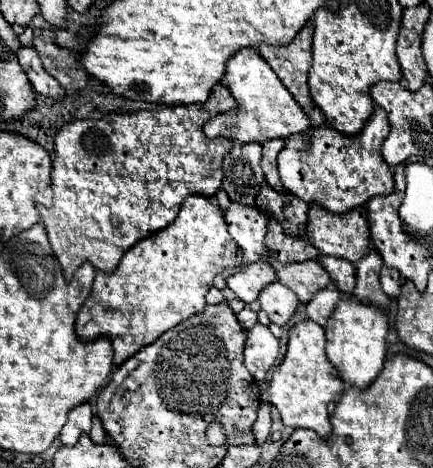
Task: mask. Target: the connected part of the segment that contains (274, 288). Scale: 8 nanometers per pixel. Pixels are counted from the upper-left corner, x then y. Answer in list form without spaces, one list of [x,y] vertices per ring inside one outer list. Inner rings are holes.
[[[269,283],[261,293],[259,293],[259,303],[261,303],[261,309],[269,315],[269,319],[277,325],[285,325],[291,315],[295,313],[297,305],[299,305],[299,299],[297,295],[283,287],[281,283]]]

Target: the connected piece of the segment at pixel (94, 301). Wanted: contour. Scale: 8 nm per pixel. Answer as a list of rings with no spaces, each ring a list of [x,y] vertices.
[[[201,193],[189,195],[183,201],[177,219],[169,223],[163,231],[157,231],[151,237],[141,239],[129,251],[125,251],[113,273],[97,271],[91,297],[85,301],[75,321],[77,335],[81,339],[95,339],[95,331],[103,331],[103,335],[107,335],[113,341],[115,365],[121,365],[141,347],[161,337],[167,329],[201,313],[205,309],[205,293],[213,285],[215,275],[221,273],[225,267],[237,267],[241,263],[243,251],[239,251],[239,245],[231,239],[223,211],[215,203],[215,197],[207,197]]]

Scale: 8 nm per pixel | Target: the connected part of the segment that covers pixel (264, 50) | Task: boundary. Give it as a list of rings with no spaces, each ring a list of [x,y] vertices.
[[[309,21],[287,47],[271,47],[261,43],[259,53],[269,63],[269,67],[277,73],[281,83],[295,97],[299,107],[311,117],[315,123],[323,123],[323,115],[313,103],[307,87],[307,73],[311,67],[311,39],[313,39],[313,23]]]

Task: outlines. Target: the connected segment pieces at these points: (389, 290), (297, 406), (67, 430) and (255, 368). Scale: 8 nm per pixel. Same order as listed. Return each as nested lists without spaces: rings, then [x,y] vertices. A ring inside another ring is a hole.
[[[383,267],[379,277],[381,277],[383,291],[387,295],[391,295],[391,297],[397,297],[399,295],[399,287],[401,287],[401,275],[399,275],[399,271],[395,271],[391,267]]]
[[[309,319],[299,321],[289,329],[289,343],[285,359],[275,367],[269,383],[269,403],[281,413],[283,425],[293,429],[307,427],[317,431],[323,439],[331,435],[327,405],[345,389],[333,363],[325,355],[325,329]]]
[[[83,403],[79,407],[73,407],[69,411],[69,421],[65,423],[59,439],[63,445],[75,445],[77,439],[83,435],[83,433],[89,433],[91,431],[91,417],[93,417],[93,411],[91,411],[91,405],[89,403]]]
[[[257,323],[247,331],[245,365],[257,381],[265,381],[267,371],[275,365],[277,355],[279,355],[279,339],[269,331],[269,327]]]

